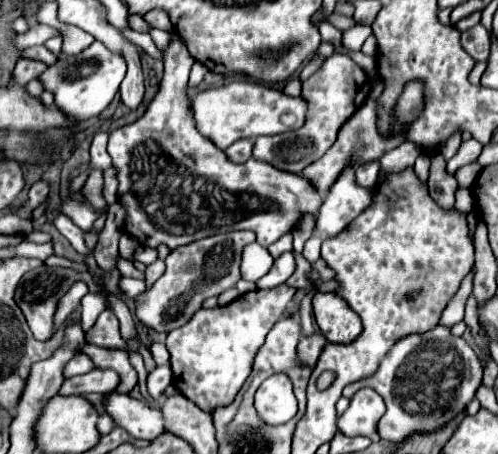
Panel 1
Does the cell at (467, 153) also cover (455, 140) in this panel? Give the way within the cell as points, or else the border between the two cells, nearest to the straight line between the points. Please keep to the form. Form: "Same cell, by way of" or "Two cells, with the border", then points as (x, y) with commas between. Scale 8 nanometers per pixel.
Two cells, with the border (449, 161), (457, 154), (457, 151), (459, 151), (459, 147), (461, 147), (462, 142)

